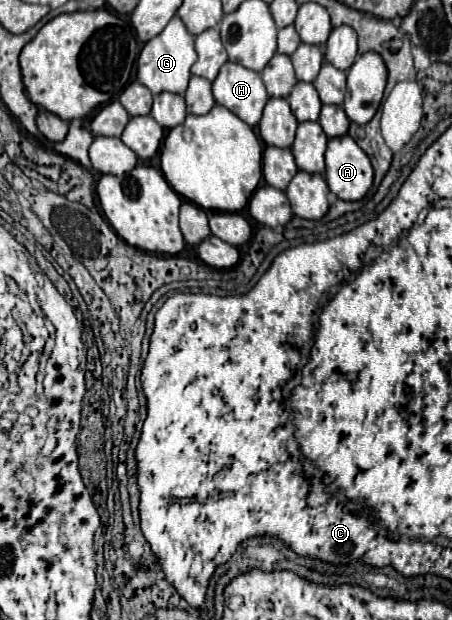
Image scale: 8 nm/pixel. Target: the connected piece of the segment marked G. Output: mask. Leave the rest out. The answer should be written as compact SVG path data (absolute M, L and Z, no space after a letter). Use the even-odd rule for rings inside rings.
M173 16L171 22L163 28L161 34L151 38L139 58L137 58L137 78L143 86L147 86L153 94L161 92L173 92L173 94L185 94L187 82L191 76L191 64L197 60L195 46L193 46L193 36L187 32L185 24L181 22L179 16Z

